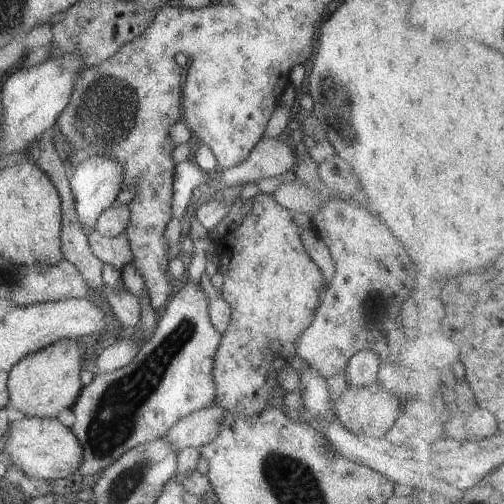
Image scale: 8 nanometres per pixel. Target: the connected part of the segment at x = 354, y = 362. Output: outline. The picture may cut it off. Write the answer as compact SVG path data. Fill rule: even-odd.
M356 352L344 368L344 380L353 387L377 385L376 374L380 360L373 352Z

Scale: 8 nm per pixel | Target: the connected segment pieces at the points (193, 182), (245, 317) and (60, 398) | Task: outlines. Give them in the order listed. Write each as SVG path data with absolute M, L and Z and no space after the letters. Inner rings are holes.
M185 159L176 164L173 171L172 180L172 216L180 219L188 210L191 190L206 184L207 175L205 171L199 168L194 162Z
M257 194L253 198L252 213L215 244L220 260L218 272L223 278L220 296L230 306L230 321L221 333L214 354L212 404L231 414L259 415L264 409L271 408L268 402L272 396L285 394L277 383L277 373L288 363L288 358L297 356L297 337L311 324L324 292L323 275L303 249L298 226L289 213L288 209L277 205L270 194Z
M65 337L22 356L6 378L8 404L27 417L55 419L59 410L71 408L83 387L79 371L83 369L85 348L78 338Z

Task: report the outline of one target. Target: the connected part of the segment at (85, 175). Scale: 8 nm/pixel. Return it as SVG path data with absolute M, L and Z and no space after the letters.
M91 155L86 158L78 159L75 172L68 180L71 194L74 200L74 209L78 221L82 224L83 230L87 233L94 226L94 222L115 200L115 196L120 192L122 181L121 163L113 157L107 155Z

